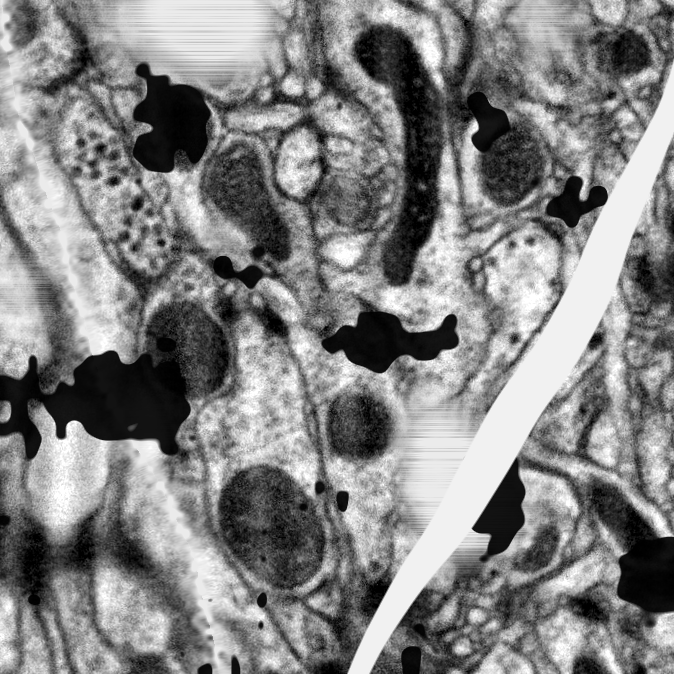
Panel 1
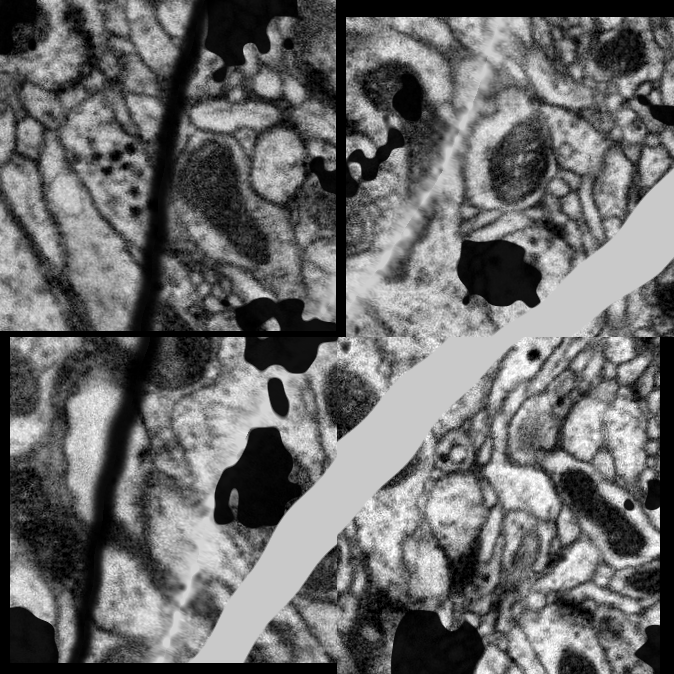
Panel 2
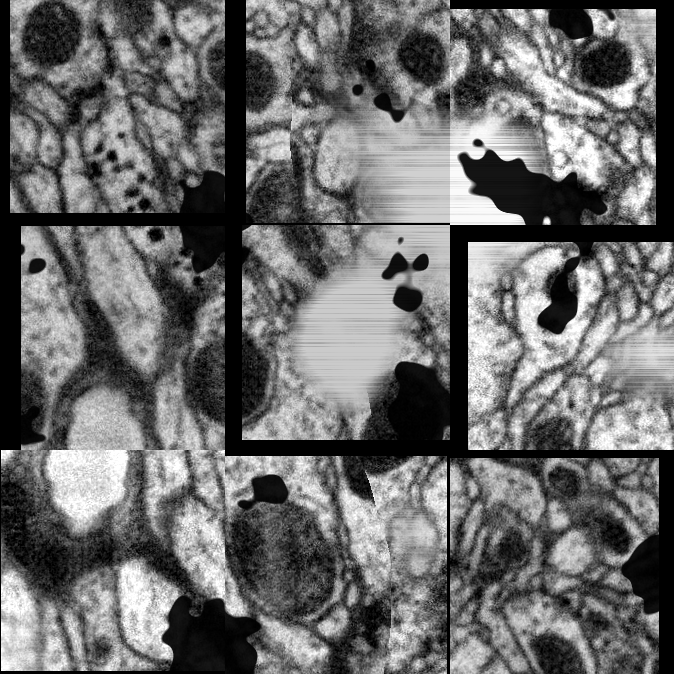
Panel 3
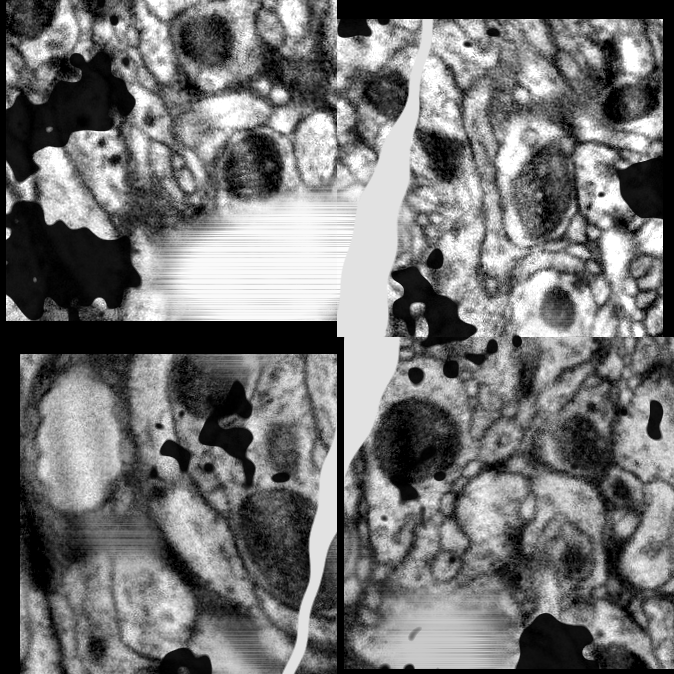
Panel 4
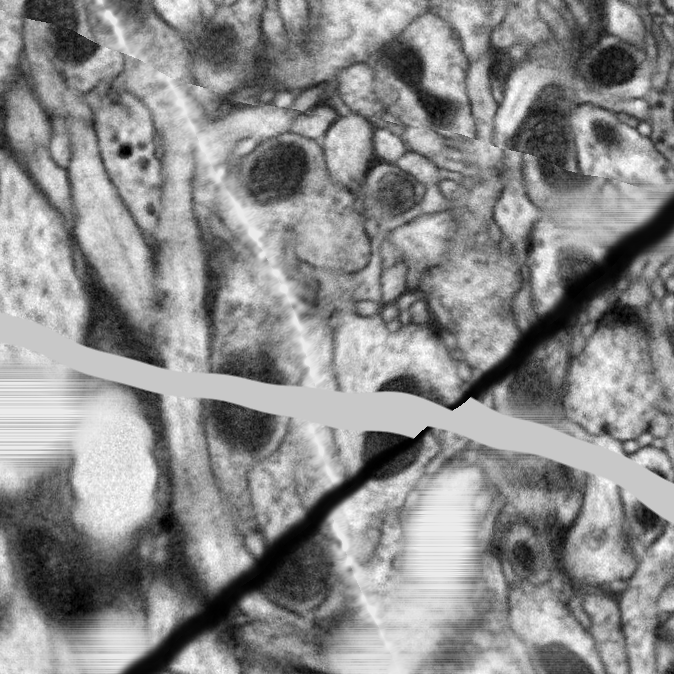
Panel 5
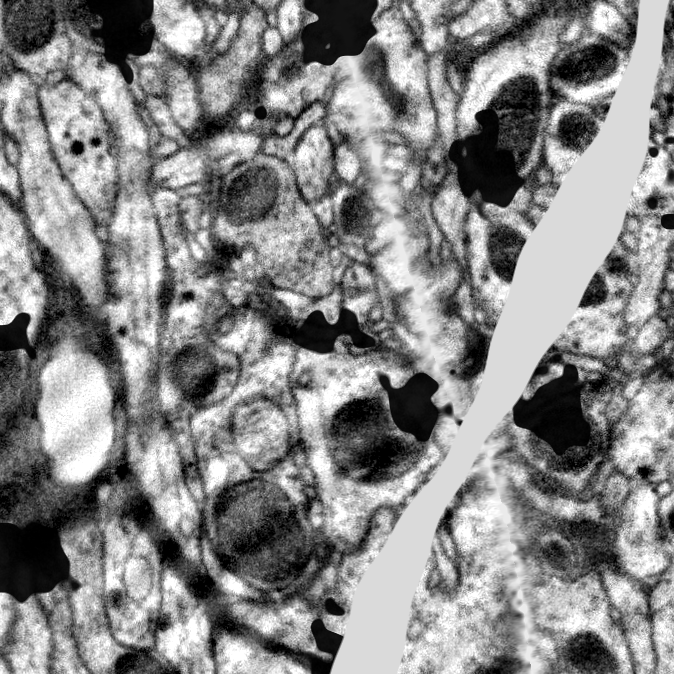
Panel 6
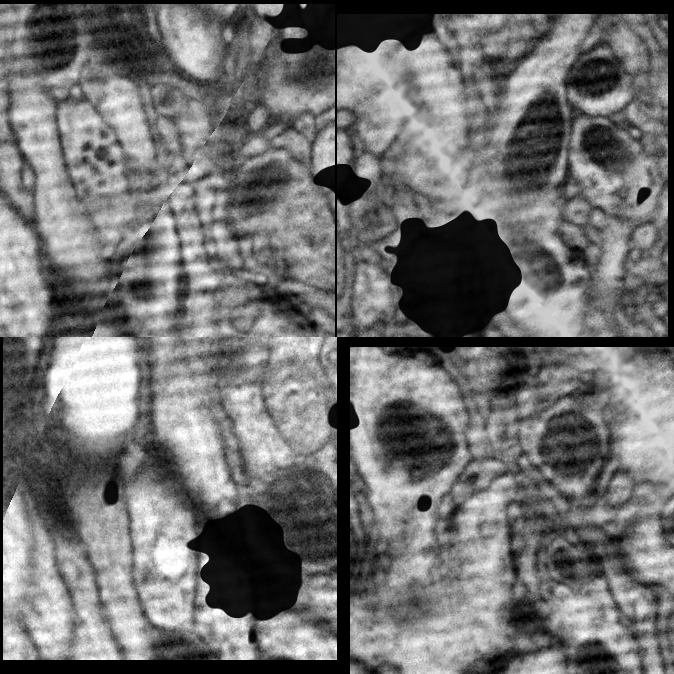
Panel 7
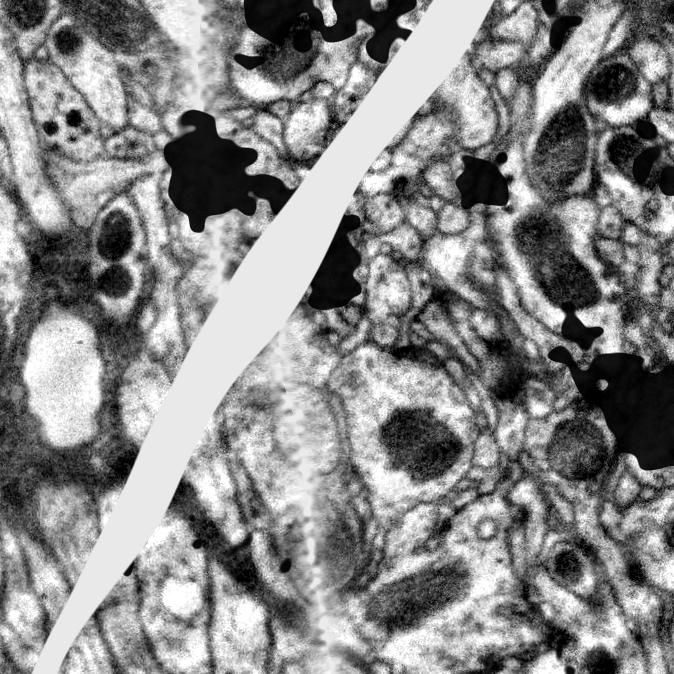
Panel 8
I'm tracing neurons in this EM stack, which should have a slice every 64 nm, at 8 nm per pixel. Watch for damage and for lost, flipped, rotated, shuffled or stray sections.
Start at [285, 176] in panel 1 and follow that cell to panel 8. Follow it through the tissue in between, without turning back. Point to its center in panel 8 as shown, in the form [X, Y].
[306, 128]

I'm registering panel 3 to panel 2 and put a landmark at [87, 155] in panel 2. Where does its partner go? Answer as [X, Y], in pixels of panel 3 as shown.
[107, 168]

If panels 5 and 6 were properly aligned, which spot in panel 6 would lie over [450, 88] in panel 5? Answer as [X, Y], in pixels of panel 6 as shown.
[409, 80]

